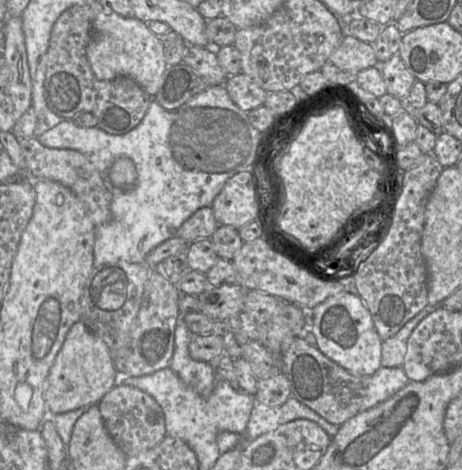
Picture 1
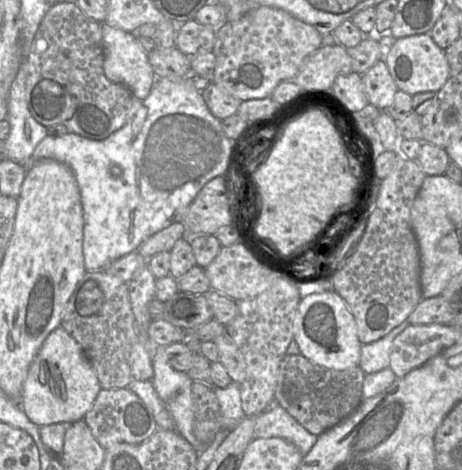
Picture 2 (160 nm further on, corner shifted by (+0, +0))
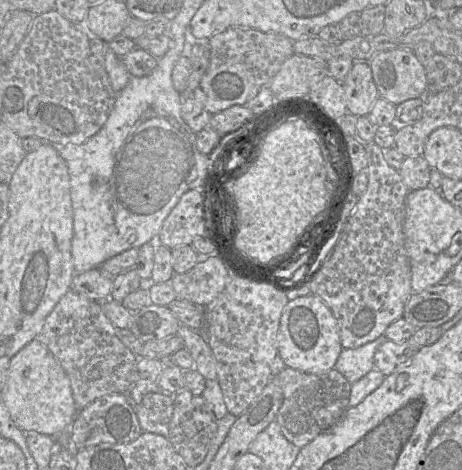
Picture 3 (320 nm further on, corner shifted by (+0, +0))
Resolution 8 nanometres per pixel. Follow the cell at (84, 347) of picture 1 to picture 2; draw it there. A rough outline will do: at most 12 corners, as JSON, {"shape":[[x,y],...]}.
{"shape":[[62,327],[44,340],[19,405],[37,426],[84,418],[101,390]]}

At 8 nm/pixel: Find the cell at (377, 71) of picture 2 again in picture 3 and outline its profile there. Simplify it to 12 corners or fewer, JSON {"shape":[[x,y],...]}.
{"shape":[[369,61],[354,62],[342,85],[347,109],[367,115],[380,97]]}

